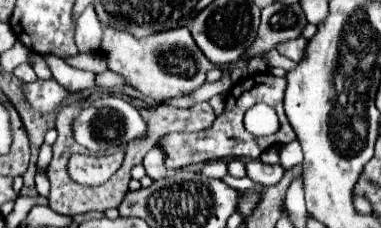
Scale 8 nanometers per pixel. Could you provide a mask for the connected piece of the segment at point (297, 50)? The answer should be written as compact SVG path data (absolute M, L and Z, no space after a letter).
M298 36L298 38L292 38L292 40L288 40L288 42L280 42L276 48L278 48L278 52L282 54L282 56L288 56L290 60L294 60L294 62L298 62L302 56L304 56L304 46L306 46L306 38L302 38L302 36Z

